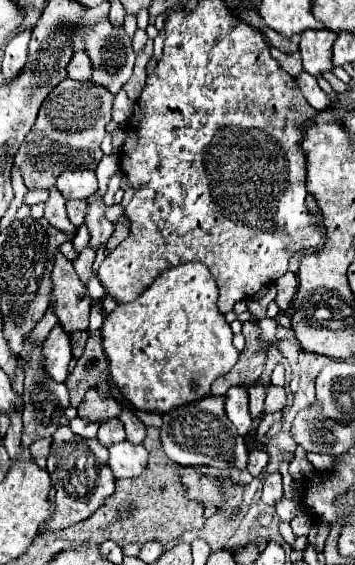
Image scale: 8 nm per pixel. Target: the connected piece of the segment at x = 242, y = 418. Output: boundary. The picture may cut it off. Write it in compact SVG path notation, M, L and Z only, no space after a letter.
M232 386L226 392L224 410L232 424L238 428L240 436L246 436L254 428L254 420L248 412L248 388L246 386Z

